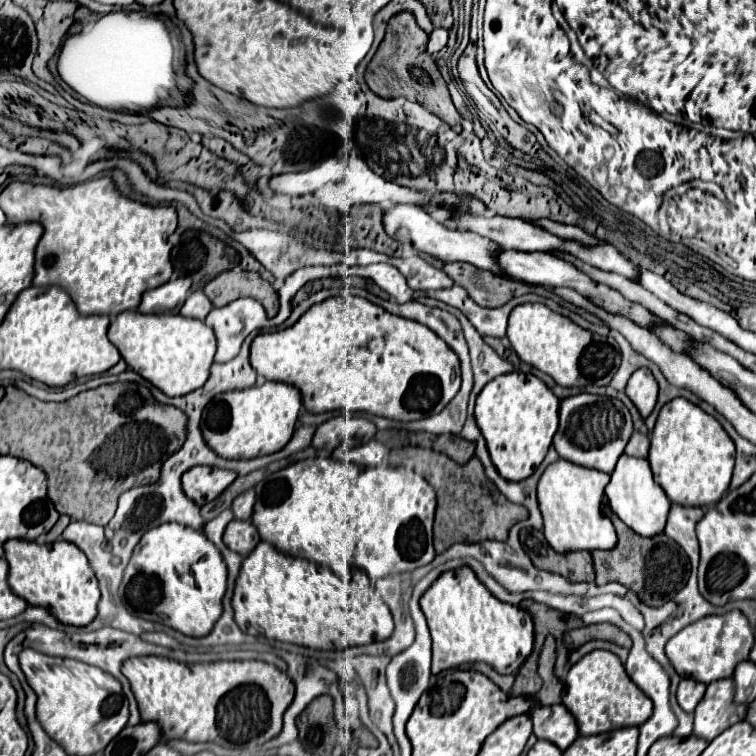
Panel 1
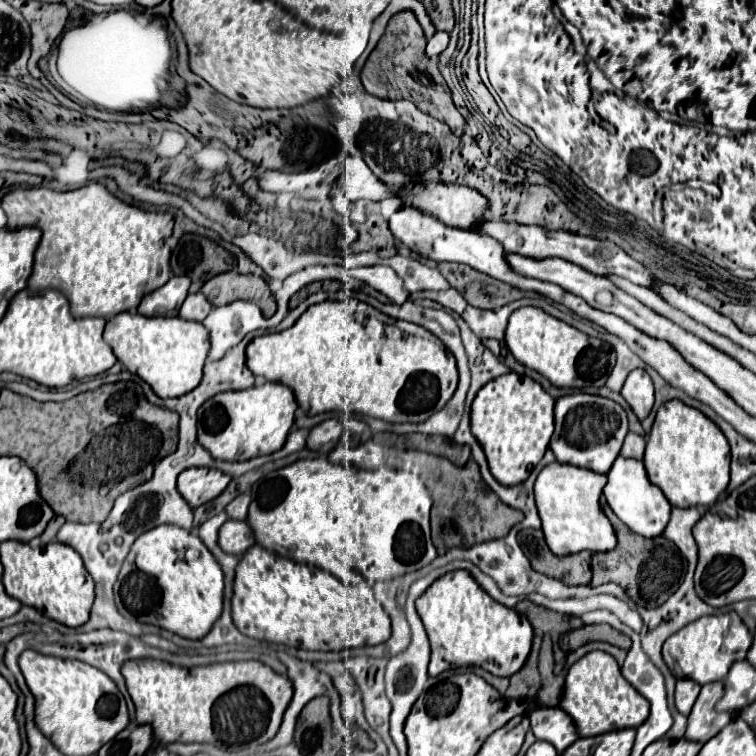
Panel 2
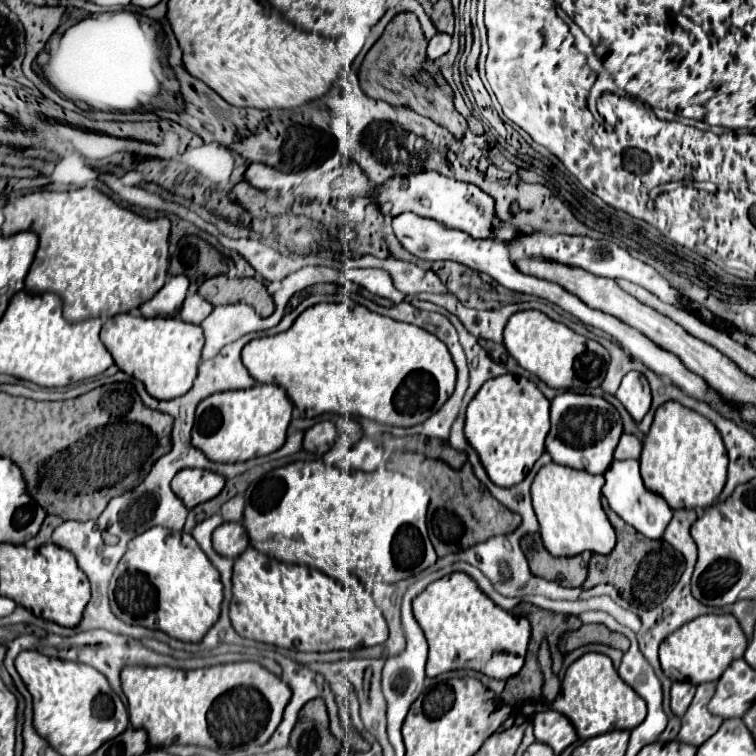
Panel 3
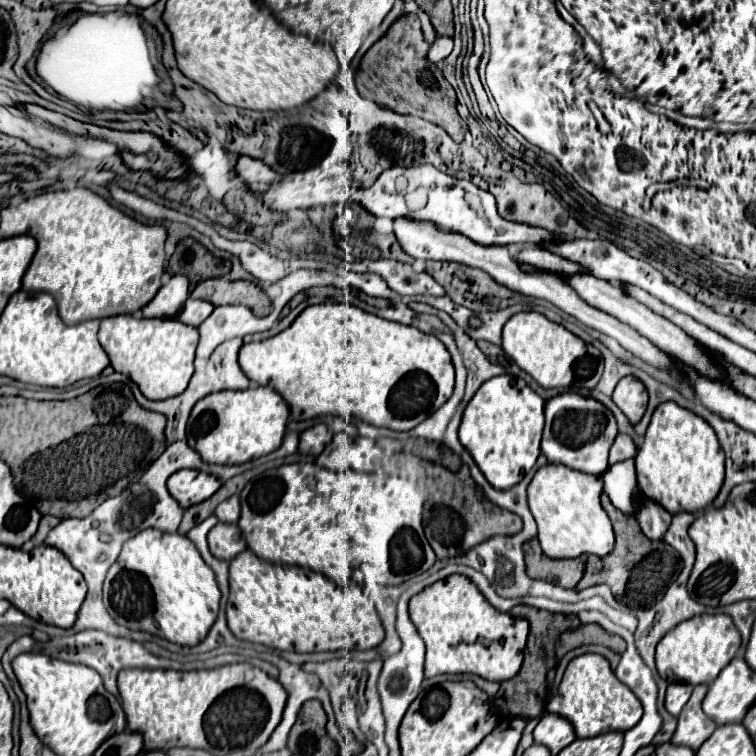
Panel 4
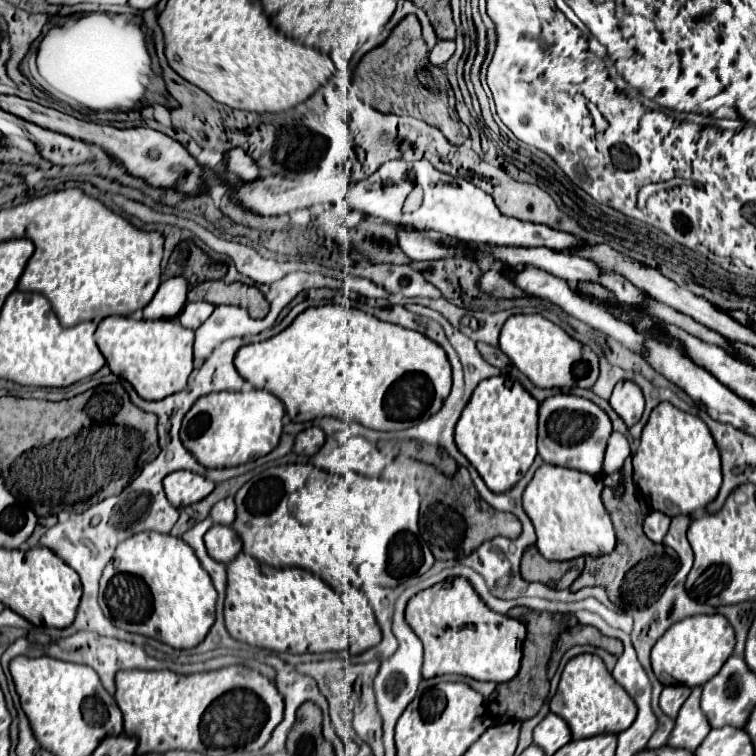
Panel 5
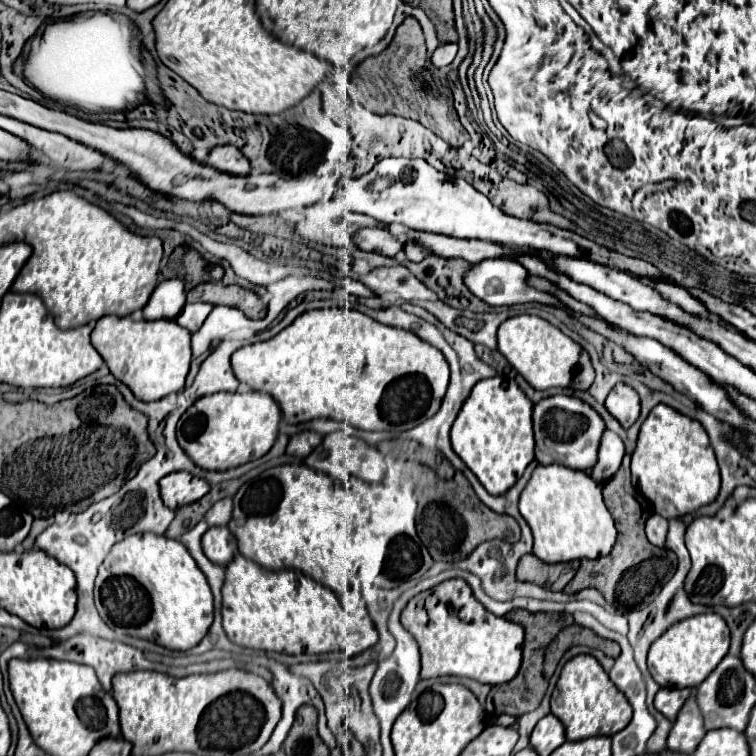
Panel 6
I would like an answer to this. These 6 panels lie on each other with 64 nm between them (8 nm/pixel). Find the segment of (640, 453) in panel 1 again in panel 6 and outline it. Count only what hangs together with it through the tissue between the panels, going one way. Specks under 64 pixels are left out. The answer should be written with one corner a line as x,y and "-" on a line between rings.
606,430
604,436
602,436
602,444
600,444
600,452
598,452
598,462
596,466
592,468
592,472
588,470
586,474
592,476
596,482
606,482
610,480
620,464
622,464
622,458
624,458
624,442
622,438
612,432
612,430

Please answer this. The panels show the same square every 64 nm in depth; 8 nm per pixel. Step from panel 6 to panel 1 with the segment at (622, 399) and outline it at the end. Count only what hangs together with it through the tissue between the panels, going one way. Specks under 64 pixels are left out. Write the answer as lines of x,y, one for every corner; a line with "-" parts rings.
640,368
628,380
626,394
638,406
642,418
646,418
654,410
654,406
656,406
658,382
656,382
656,378
652,376
652,372
648,368

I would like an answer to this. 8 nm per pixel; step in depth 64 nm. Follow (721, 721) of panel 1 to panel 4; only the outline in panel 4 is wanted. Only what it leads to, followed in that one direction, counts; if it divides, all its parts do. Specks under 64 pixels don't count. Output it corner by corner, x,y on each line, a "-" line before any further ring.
700,684
694,688
692,698
678,716
678,728
670,740
672,744
682,744
696,750
718,728
718,724
712,724
712,720
708,720
708,716
704,716
704,710
700,708
706,694
708,694
708,684

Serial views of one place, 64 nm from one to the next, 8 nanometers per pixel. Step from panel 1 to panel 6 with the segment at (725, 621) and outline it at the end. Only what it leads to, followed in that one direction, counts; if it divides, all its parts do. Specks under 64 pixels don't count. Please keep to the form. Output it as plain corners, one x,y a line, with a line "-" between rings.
698,614
672,624
648,652
648,670
660,686
696,688
730,650
730,630
720,614

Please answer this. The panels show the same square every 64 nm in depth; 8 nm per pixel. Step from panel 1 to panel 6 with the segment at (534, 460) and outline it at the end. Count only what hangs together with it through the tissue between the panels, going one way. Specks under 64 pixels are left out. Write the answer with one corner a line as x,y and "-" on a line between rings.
494,376
480,380
468,400
464,402
452,432
452,448
478,476
490,494
504,494
524,474
526,466
534,460
534,430
532,430
532,400
520,386
506,378

